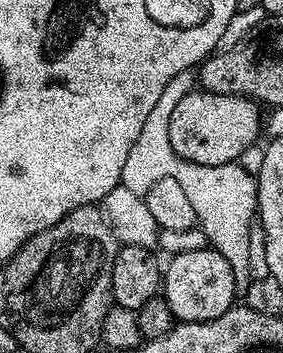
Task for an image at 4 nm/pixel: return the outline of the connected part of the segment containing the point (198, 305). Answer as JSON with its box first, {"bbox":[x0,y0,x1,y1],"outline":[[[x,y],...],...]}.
{"bbox":[161,246,236,321],"outline":[[[210,246],[191,248],[188,252],[179,252],[171,261],[166,261],[161,276],[161,295],[173,310],[176,321],[212,320],[221,318],[225,310],[236,303],[233,269],[221,254]]]}

